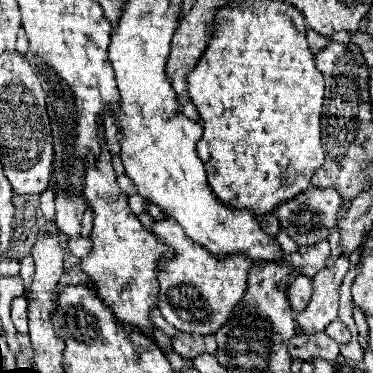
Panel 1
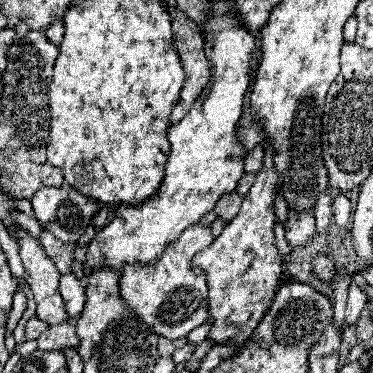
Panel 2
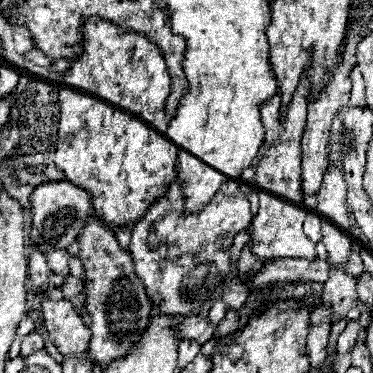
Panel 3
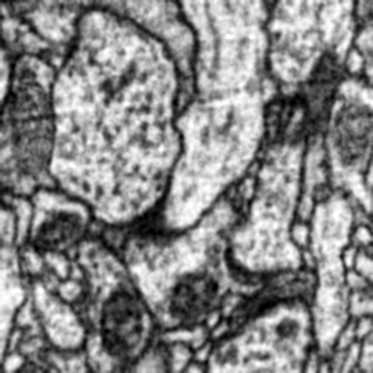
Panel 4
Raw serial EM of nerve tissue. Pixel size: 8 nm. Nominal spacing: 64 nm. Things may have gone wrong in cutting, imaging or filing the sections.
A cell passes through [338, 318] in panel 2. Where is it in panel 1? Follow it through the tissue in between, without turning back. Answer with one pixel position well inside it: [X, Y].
[27, 265]

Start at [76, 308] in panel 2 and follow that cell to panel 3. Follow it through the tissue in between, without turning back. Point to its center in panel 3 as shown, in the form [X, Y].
[72, 287]

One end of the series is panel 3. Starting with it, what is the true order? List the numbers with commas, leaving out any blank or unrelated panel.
3, 4, 1, 2

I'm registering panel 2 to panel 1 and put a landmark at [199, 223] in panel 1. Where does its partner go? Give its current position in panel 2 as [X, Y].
[173, 223]

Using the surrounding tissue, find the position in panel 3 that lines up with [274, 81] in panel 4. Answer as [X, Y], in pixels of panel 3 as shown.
[271, 86]

